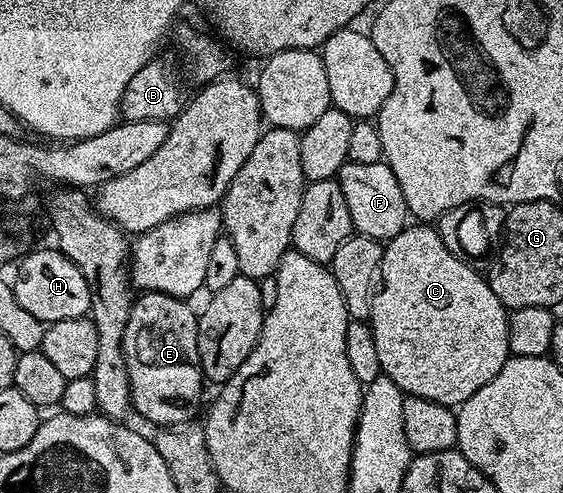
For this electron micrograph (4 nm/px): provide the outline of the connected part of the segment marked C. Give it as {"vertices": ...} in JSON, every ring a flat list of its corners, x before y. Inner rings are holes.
{"vertices":[[426,222,411,223,400,234,396,234,396,238,388,241,382,254,382,284,374,296,368,323,372,330,372,338,376,338,376,351,380,357,382,375,396,382,396,386,403,394,428,398,441,404,461,406,468,398,472,398,472,394,476,394,476,390,480,390,480,386,484,386,484,382,492,382,492,378,496,378,496,374,504,366,504,362,510,359,511,354,508,346,507,308,502,305,500,298,496,298,496,294,492,294,492,286,486,281,485,275,481,271,478,273,470,265,473,263,467,262,453,247,451,248,442,241,441,234,434,229,434,226]]}

